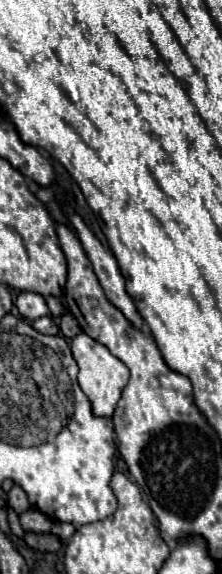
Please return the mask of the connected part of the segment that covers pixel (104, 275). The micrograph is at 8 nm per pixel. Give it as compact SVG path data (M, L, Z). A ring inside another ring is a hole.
M71 215L71 225L75 227L83 247L85 247L85 253L89 255L91 263L93 263L93 269L95 269L95 275L107 295L107 299L131 321L131 325L135 329L141 329L143 327L143 319L141 315L137 313L131 297L127 295L125 291L125 279L117 267L117 261L115 257L99 243L99 239L89 231L89 227L83 223L81 217L77 215Z

